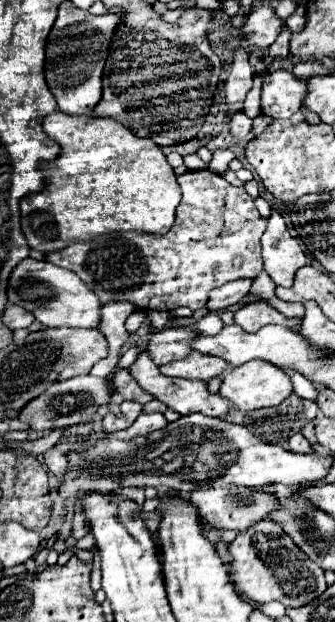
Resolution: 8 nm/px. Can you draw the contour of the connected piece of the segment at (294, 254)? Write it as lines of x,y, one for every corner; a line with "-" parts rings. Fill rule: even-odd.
276,210
268,218
268,228
262,236
262,256
266,274
278,286
286,288
294,284
296,270
310,264
308,256
302,252
296,238
290,236
282,214
278,214

